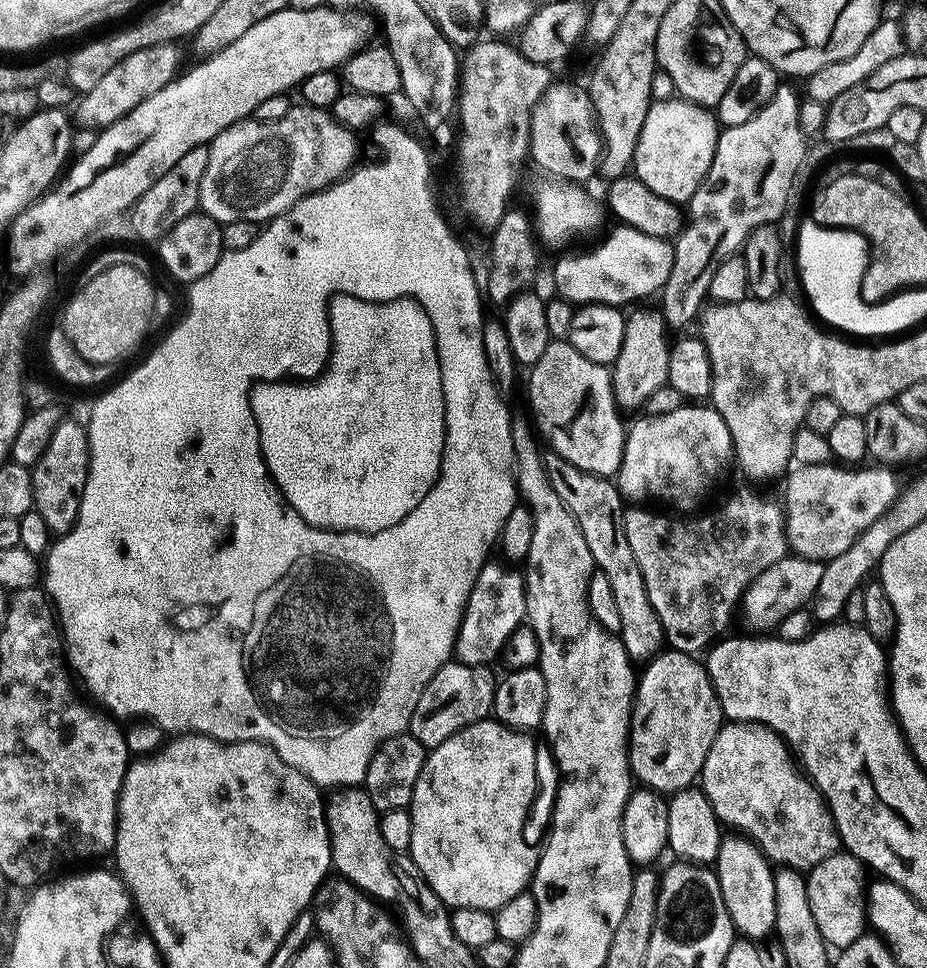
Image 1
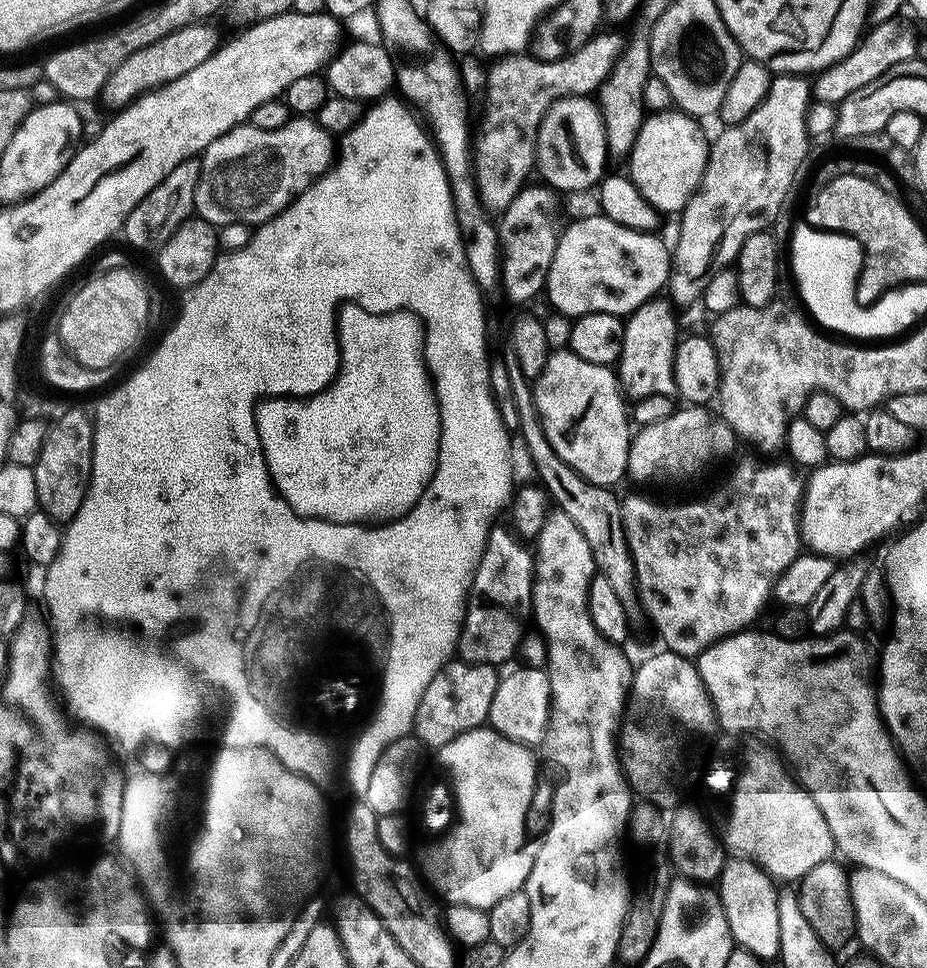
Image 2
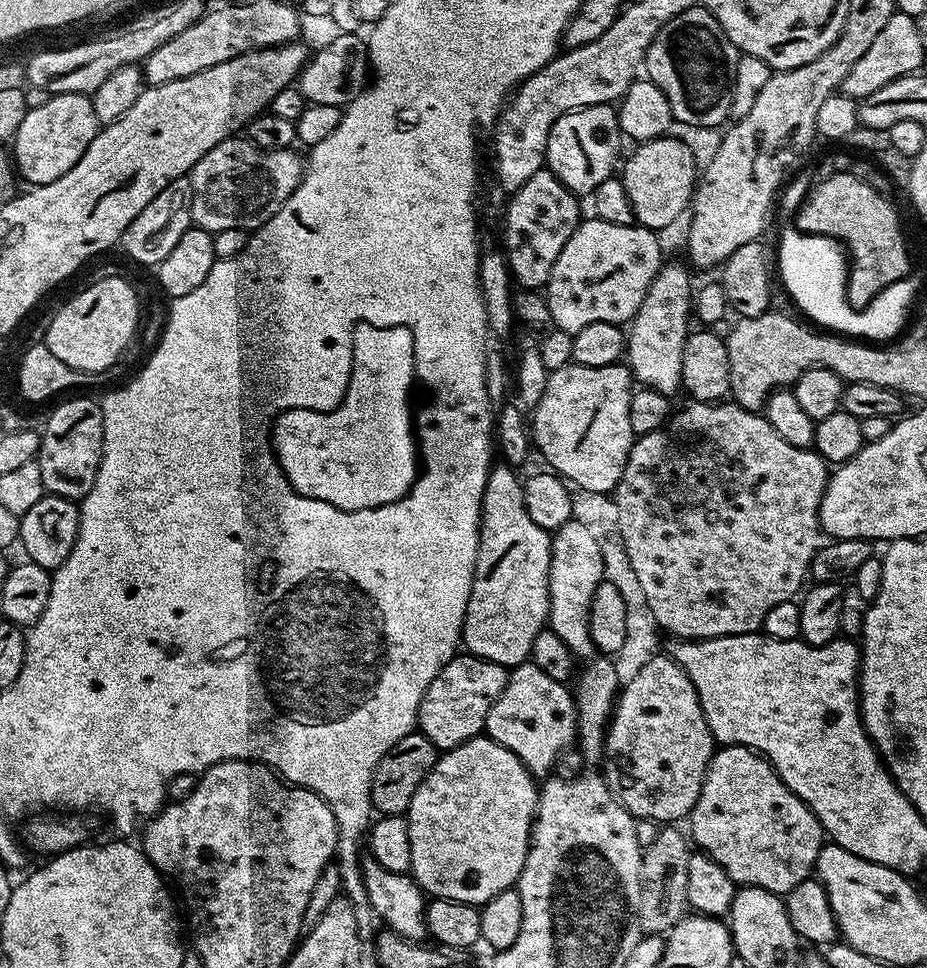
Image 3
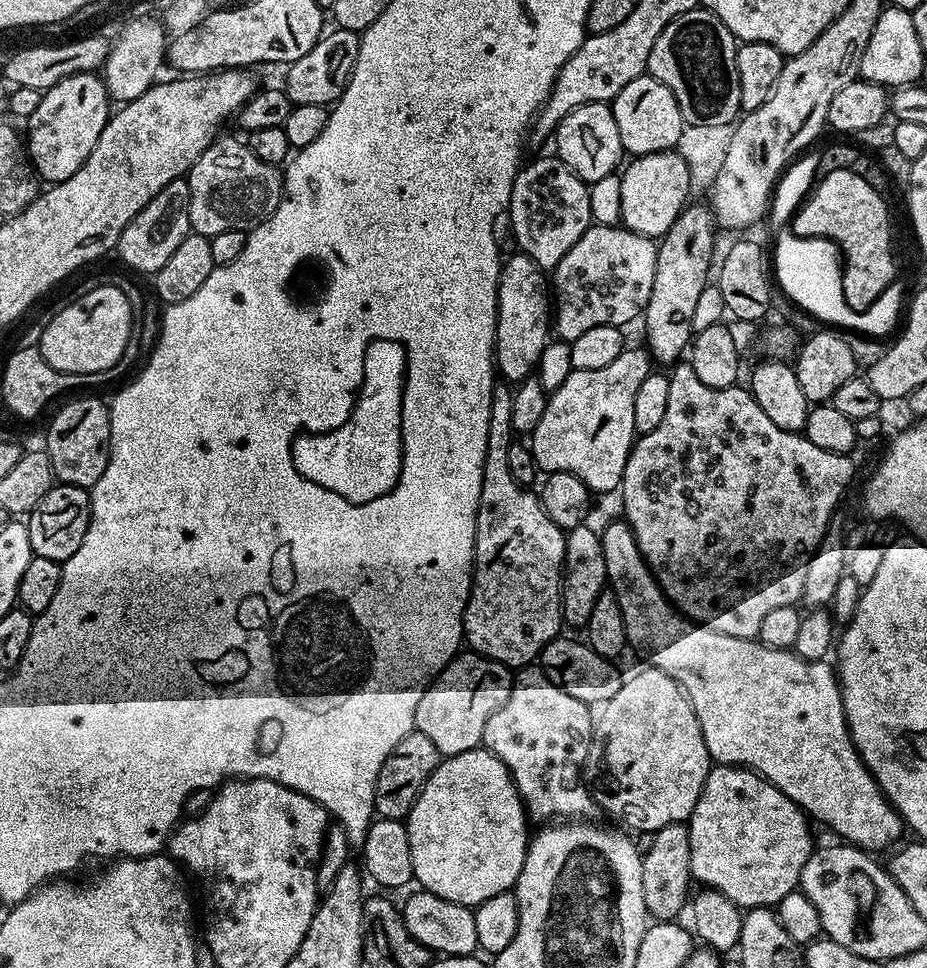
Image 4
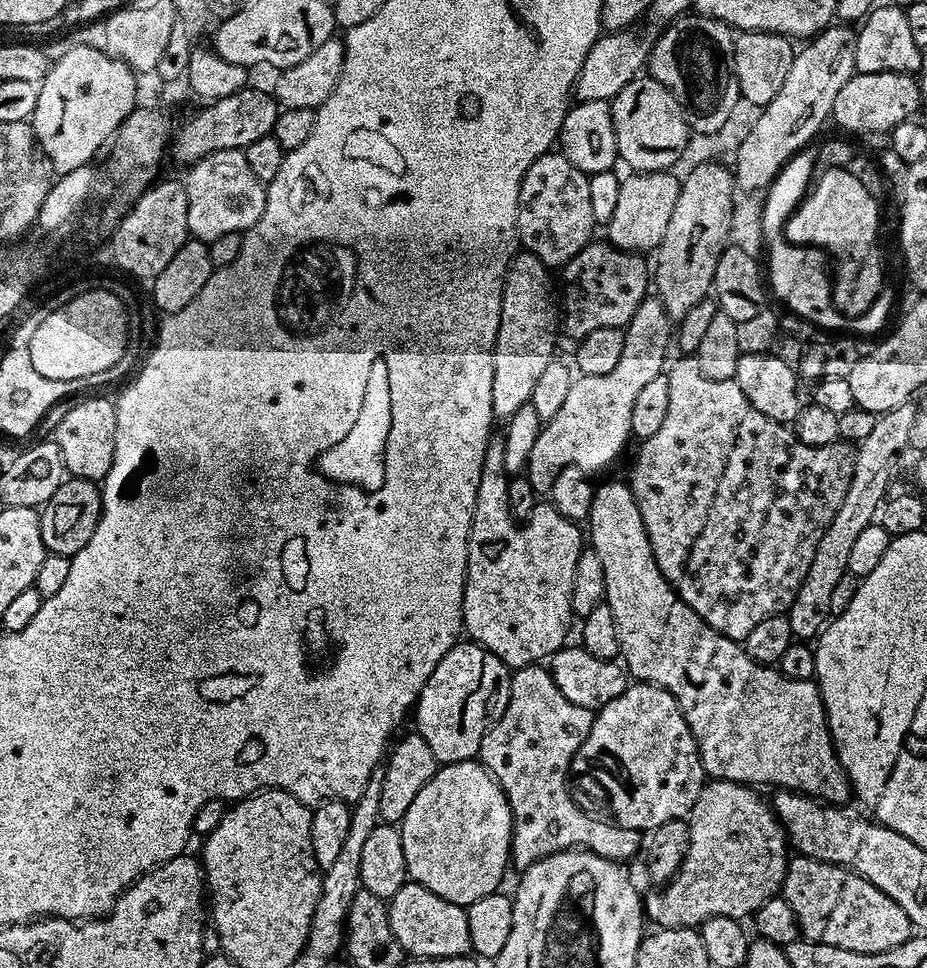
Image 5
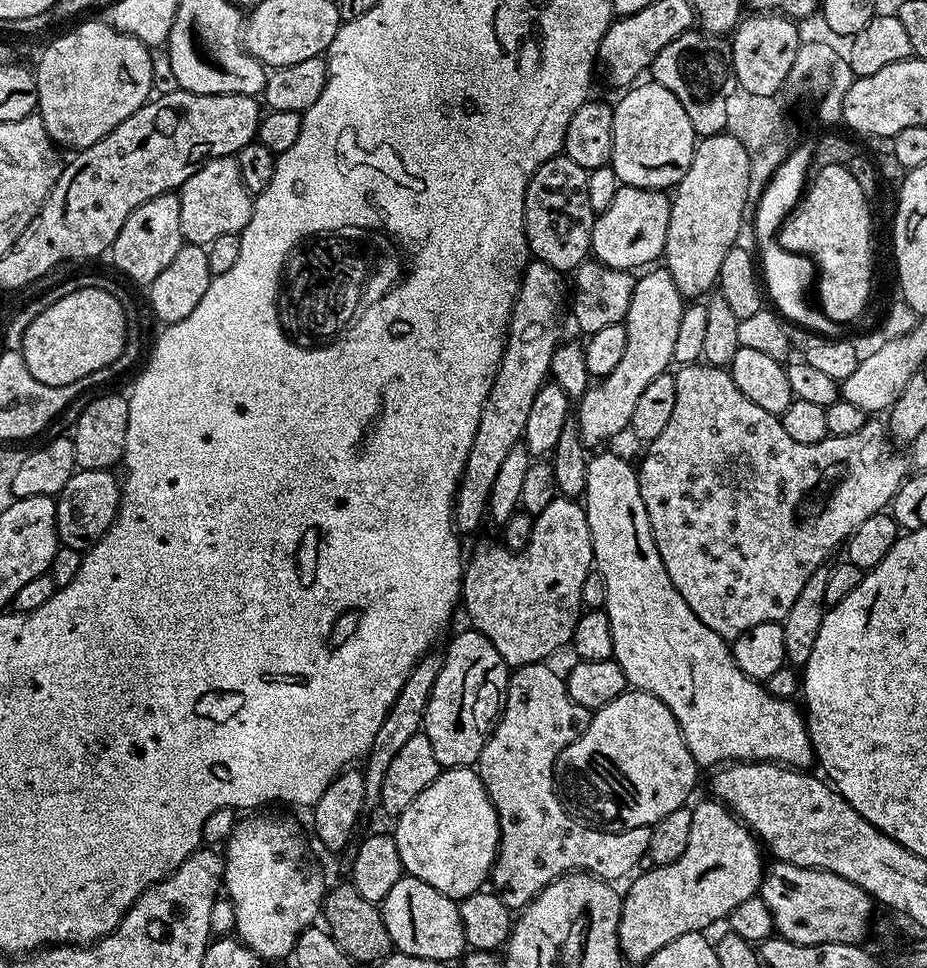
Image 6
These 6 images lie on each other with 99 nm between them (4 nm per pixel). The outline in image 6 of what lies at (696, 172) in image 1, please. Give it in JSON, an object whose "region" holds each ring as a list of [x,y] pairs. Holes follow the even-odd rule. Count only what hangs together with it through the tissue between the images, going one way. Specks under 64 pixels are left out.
{"region":[[[617,187],[614,202],[610,202],[608,209],[596,217],[596,224],[592,228],[591,255],[612,268],[635,270],[655,265],[664,255],[671,209],[672,202],[667,191]]]}

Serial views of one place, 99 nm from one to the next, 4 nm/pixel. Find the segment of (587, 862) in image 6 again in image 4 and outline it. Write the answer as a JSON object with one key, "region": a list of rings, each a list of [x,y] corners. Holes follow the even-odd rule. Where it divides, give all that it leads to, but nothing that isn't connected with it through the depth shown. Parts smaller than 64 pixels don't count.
{"region":[[[539,670],[515,673],[510,698],[486,722],[483,747],[501,760],[512,775],[529,821],[552,822],[555,816],[596,822],[602,813],[587,787],[582,786],[584,759],[588,757],[594,712],[589,705],[570,698]]]}

